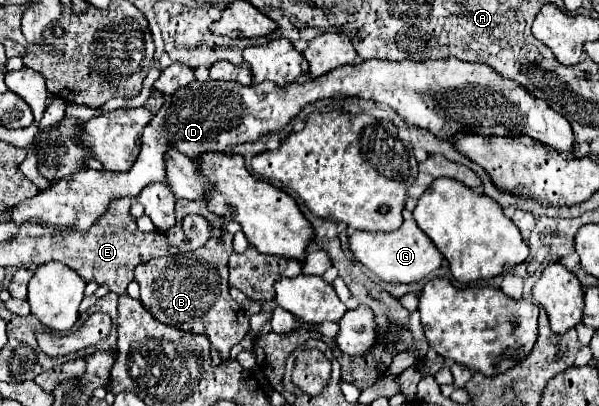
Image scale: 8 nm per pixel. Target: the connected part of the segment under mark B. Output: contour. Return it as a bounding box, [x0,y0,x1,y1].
[135,201,251,359]

